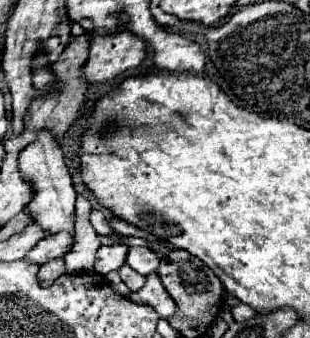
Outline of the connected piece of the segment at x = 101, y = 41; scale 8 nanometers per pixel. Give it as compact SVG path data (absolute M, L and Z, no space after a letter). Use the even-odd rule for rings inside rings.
M115 33L109 39L91 35L89 57L83 63L83 79L89 83L109 81L127 69L139 67L145 57L145 41L133 33Z

